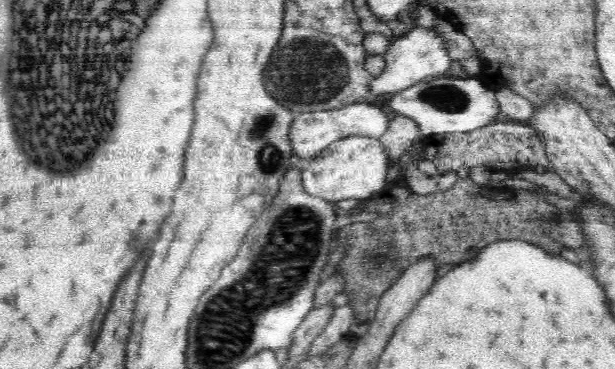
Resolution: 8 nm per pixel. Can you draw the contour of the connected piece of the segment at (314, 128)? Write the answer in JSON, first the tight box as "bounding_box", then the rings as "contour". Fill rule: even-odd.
{"bounding_box":[289,102,390,160],"contour":[[[363,102],[352,103],[340,109],[296,114],[289,134],[292,152],[300,158],[310,160],[334,142],[347,137],[364,136],[379,140],[387,131],[389,123],[390,118],[382,108]]]}

